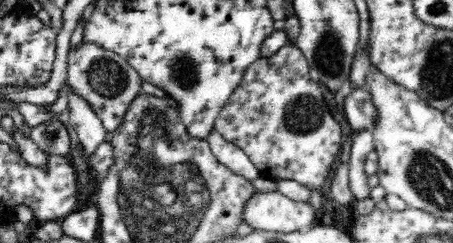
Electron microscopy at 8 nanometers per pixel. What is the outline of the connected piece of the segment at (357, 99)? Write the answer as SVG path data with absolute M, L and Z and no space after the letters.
M367 87L352 89L344 101L344 114L355 132L372 132L379 118L376 104Z

